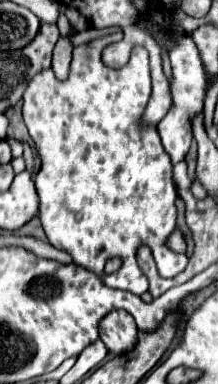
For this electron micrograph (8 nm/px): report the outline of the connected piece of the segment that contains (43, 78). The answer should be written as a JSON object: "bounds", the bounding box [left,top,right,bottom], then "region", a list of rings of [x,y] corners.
{"bounds":[23,31,189,295],"region":[[[115,31],[75,47],[67,81],[57,81],[51,69],[35,75],[23,95],[23,119],[41,157],[41,169],[35,175],[35,187],[39,195],[39,221],[49,243],[57,249],[67,249],[77,265],[99,275],[103,273],[103,267],[109,259],[119,257],[121,267],[113,275],[105,277],[105,285],[143,295],[147,291],[147,277],[135,259],[141,245],[151,249],[161,277],[175,277],[181,273],[189,258],[183,255],[183,263],[179,263],[179,255],[165,247],[165,239],[175,229],[177,219],[177,189],[173,183],[171,157],[163,149],[157,129],[139,125],[139,117],[147,105],[147,97],[151,95],[147,51],[139,45],[133,47],[131,61],[121,69],[111,69],[101,59],[103,49],[109,43],[117,43],[121,39],[123,33]]]}

